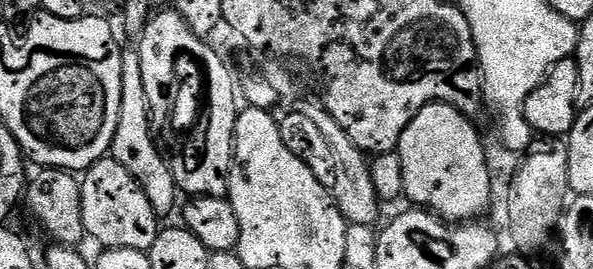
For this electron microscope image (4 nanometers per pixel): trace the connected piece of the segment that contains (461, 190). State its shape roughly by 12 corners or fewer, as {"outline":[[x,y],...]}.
{"outline":[[428,104],[398,145],[404,196],[445,222],[489,211],[486,144]]}

